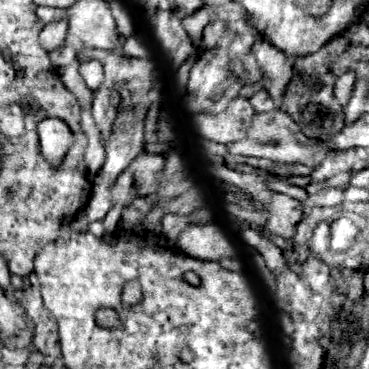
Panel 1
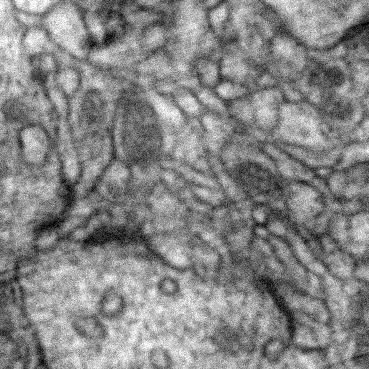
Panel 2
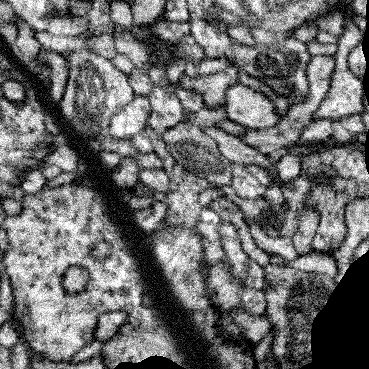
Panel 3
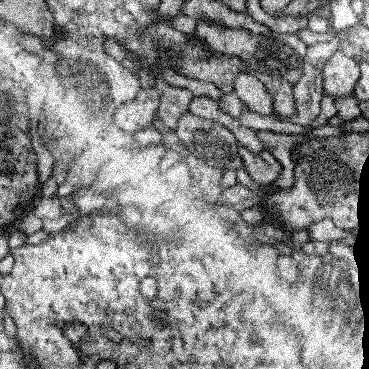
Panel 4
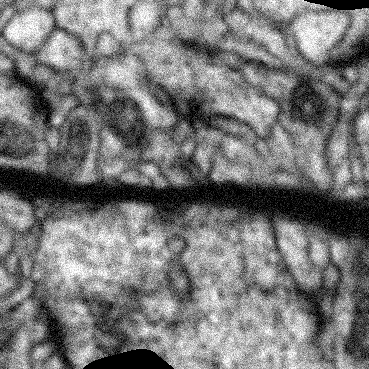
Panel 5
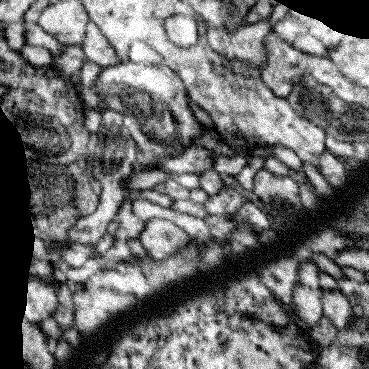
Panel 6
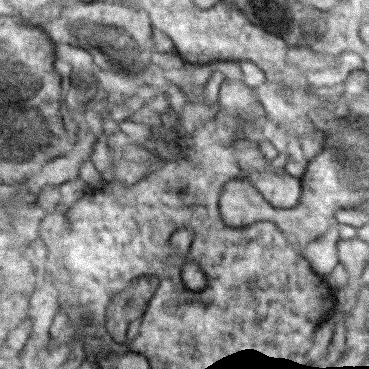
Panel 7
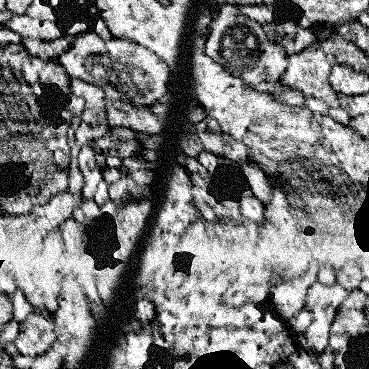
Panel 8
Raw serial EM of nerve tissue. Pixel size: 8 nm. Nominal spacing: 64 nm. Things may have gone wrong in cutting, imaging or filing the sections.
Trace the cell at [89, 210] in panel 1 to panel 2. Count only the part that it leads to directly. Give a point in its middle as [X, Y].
[68, 224]

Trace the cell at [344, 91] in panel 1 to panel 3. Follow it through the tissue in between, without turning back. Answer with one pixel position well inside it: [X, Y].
[318, 48]

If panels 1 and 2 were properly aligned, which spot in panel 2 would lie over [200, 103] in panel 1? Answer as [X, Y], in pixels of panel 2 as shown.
[236, 90]

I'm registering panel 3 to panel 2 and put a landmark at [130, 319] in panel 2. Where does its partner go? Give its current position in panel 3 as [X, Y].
[118, 263]

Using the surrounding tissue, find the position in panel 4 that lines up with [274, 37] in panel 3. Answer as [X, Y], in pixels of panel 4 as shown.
[275, 29]

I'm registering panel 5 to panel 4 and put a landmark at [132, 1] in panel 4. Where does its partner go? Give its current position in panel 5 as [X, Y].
[172, 33]

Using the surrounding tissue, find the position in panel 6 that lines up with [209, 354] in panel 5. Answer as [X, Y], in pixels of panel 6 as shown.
[190, 366]

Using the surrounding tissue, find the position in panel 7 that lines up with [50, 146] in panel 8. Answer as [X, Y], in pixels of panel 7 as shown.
[41, 113]

